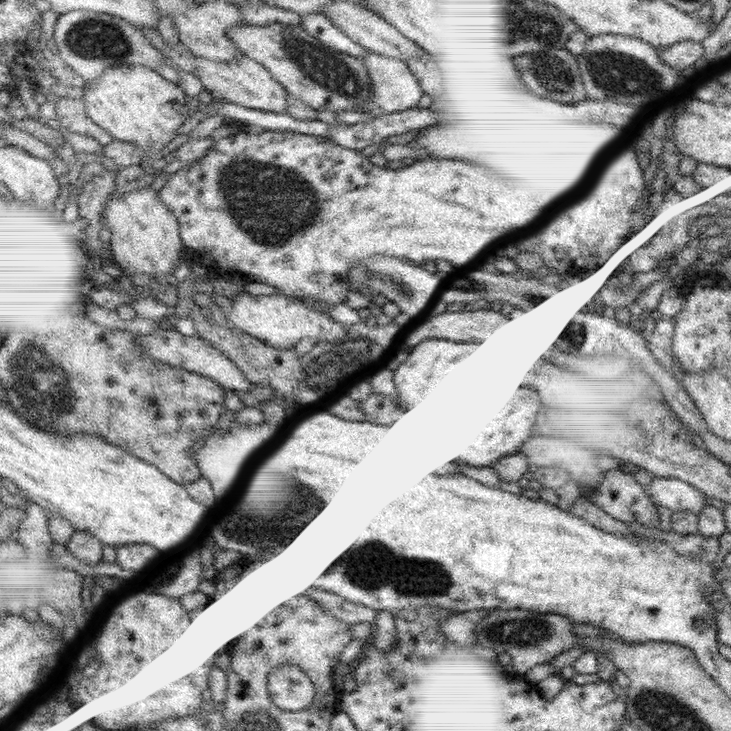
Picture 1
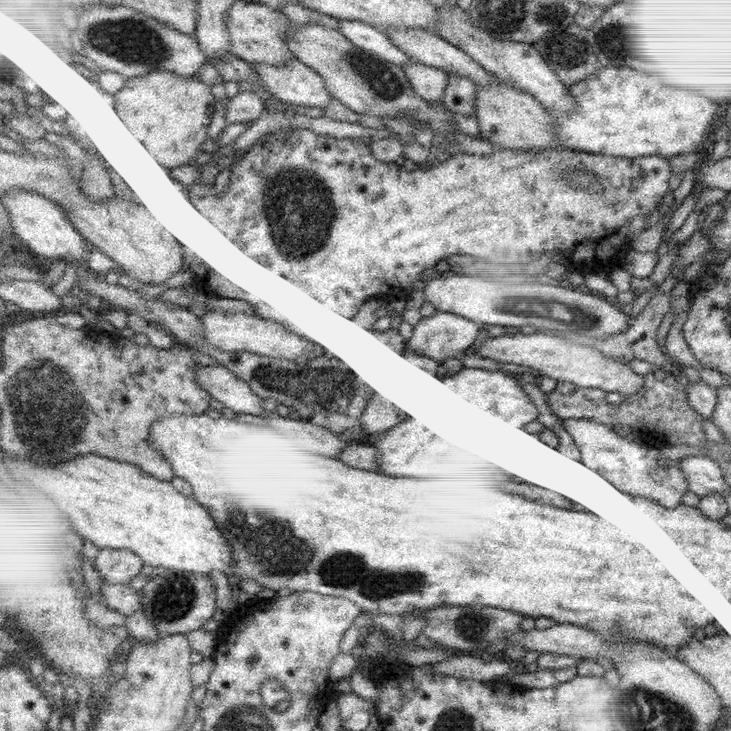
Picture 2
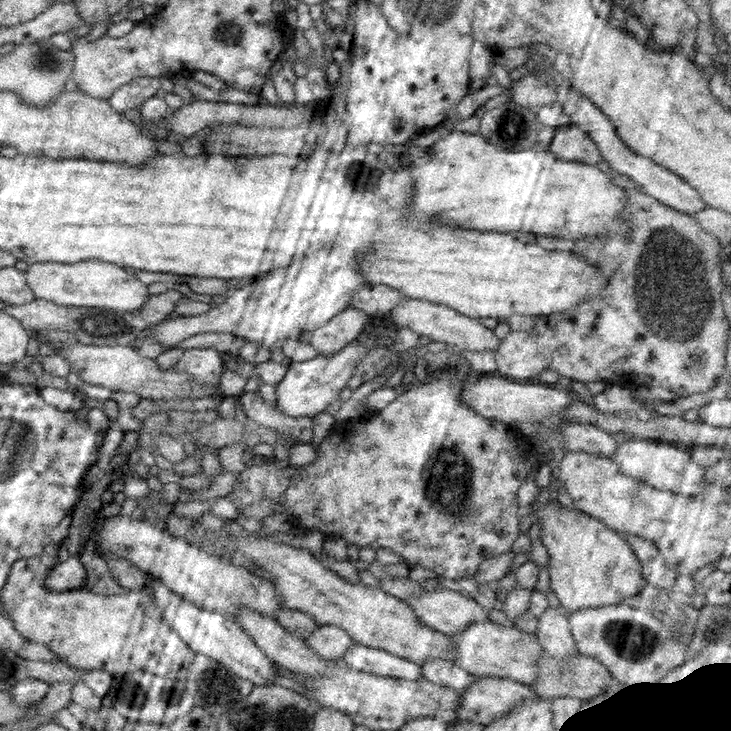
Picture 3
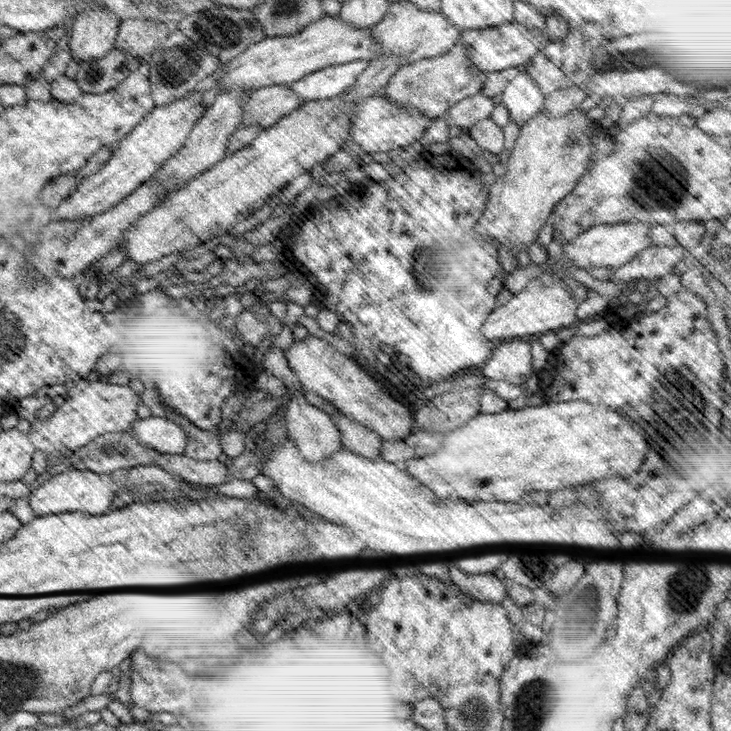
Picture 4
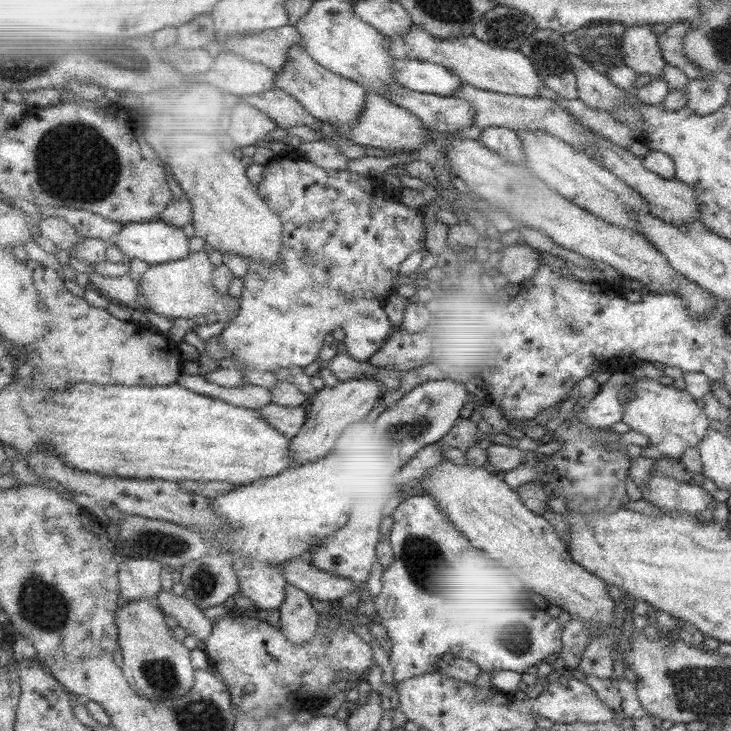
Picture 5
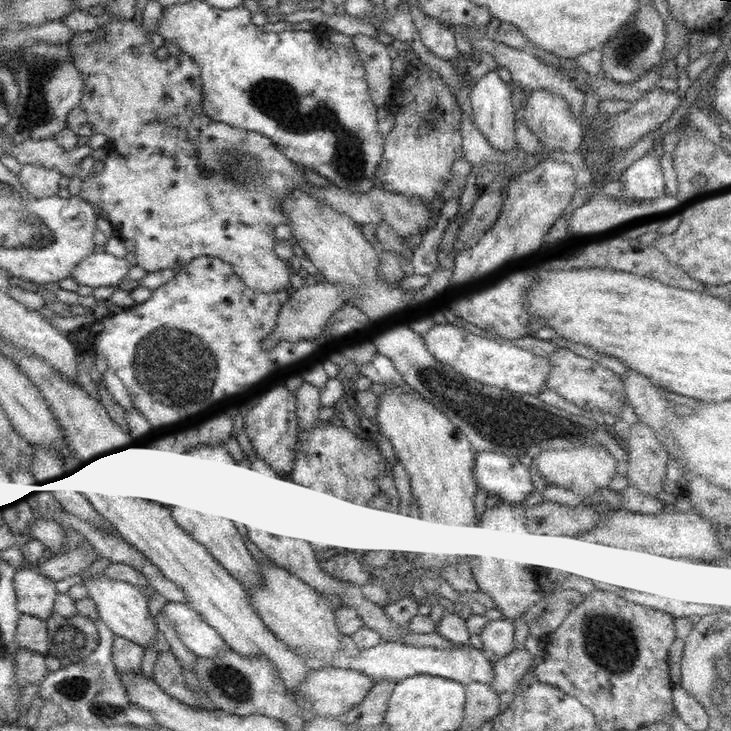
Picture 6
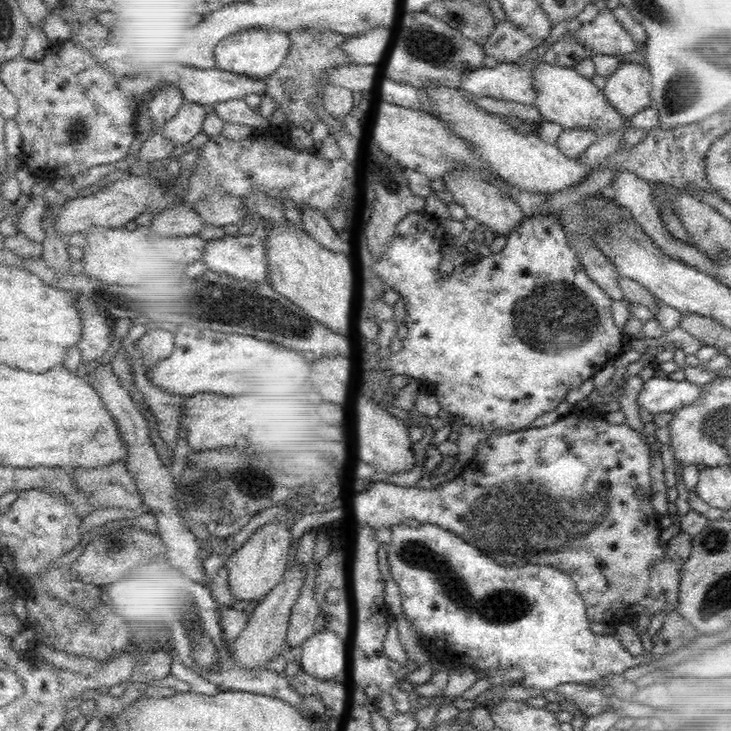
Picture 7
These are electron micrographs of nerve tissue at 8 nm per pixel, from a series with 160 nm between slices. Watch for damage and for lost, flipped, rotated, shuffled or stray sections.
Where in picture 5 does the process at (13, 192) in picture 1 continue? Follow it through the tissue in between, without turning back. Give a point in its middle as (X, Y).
(157, 242)

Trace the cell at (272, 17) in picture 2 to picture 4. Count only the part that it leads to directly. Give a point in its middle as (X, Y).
(430, 86)

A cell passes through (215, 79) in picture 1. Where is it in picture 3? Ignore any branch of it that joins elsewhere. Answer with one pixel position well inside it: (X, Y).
(446, 611)

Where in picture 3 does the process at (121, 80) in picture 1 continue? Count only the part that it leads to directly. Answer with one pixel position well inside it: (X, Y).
(589, 565)

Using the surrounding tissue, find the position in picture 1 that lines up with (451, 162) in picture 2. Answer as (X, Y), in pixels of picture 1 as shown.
(437, 166)

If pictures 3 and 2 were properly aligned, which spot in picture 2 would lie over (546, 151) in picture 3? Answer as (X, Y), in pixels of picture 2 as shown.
(150, 569)

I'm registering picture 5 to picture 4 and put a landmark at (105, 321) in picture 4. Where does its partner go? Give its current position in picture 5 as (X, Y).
(625, 310)

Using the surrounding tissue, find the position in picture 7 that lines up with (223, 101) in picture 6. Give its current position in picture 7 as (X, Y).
(547, 589)

